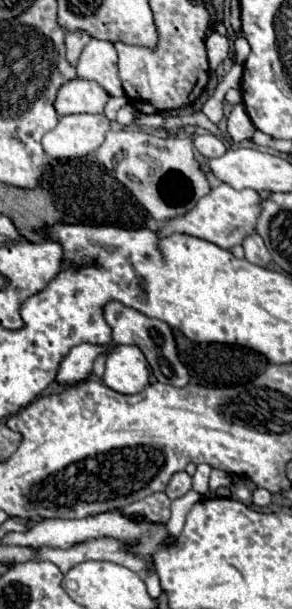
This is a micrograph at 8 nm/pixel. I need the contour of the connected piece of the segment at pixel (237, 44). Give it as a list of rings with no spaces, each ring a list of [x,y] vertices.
[[[238,37],[234,41],[234,52],[236,56],[236,63],[240,65],[244,65],[247,57],[251,52],[250,45],[248,41],[243,37]]]

